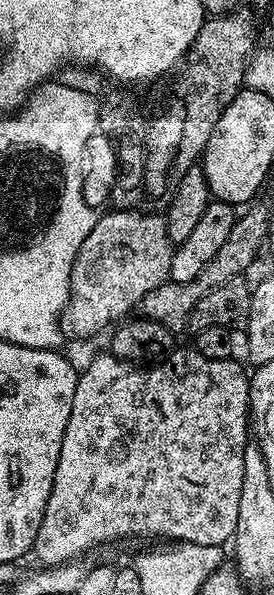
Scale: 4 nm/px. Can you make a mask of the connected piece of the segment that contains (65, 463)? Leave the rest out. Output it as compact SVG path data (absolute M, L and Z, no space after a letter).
M174 348L173 352L165 358L164 361L152 367L134 367L127 361L121 361L118 357L113 356L108 351L102 351L86 369L80 370L77 386L75 387L75 399L71 403L70 418L67 419L67 431L63 435L63 447L59 451L59 463L55 467L55 483L51 483L51 495L47 499L47 507L43 511L43 523L39 523L39 535L35 539L31 553L37 556L42 566L50 567L64 565L65 562L72 562L80 558L88 549L93 549L96 545L105 545L108 541L117 541L120 537L170 537L170 542L187 544L205 544L224 546L232 538L233 533L237 530L239 523L239 495L243 495L243 451L245 446L251 441L251 418L249 416L249 378L246 366L240 365L237 359L224 361L223 359L207 359L207 355L198 353L196 348L181 349Z

